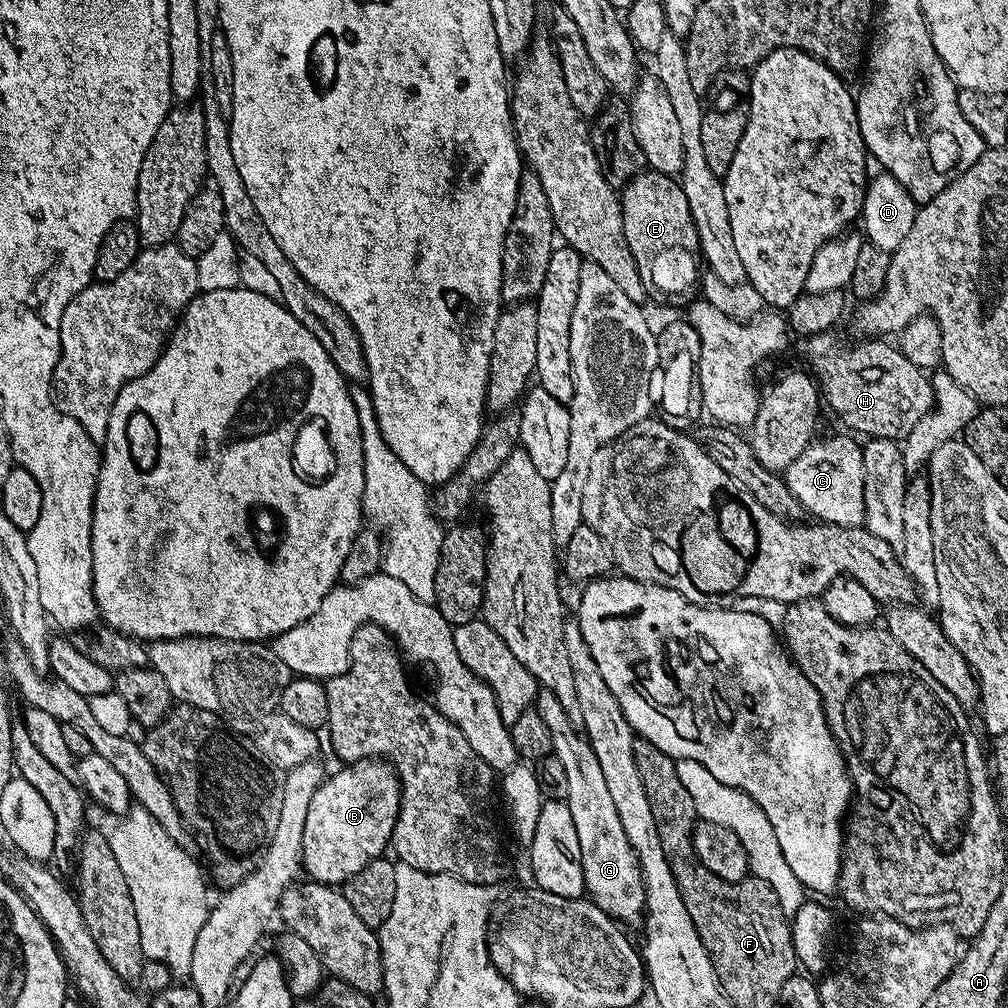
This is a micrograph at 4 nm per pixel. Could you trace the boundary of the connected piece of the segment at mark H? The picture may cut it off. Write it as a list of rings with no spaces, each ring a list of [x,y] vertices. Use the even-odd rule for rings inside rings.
[[[824,332],[821,336],[810,336],[803,341],[804,352],[812,363],[811,371],[818,377],[818,387],[827,407],[829,404],[836,411],[837,418],[848,427],[845,429],[856,434],[861,432],[861,437],[903,441],[919,420],[933,409],[932,382],[925,369],[914,366],[914,362],[903,356],[899,347],[892,345],[891,348],[887,339],[864,338],[861,344],[847,348],[832,338],[832,332]]]

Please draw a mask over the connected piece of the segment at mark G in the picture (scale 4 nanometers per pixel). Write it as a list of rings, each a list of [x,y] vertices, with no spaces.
[[[541,691],[534,701],[534,710],[542,722],[546,722],[552,739],[552,751],[566,770],[566,802],[574,817],[574,830],[578,830],[578,842],[582,846],[582,870],[587,895],[593,904],[621,925],[639,925],[645,913],[644,876],[640,873],[640,863],[622,830],[618,812],[614,810],[606,778],[602,778],[602,766],[598,766],[594,750],[574,727],[566,710],[562,710],[562,702],[558,702],[552,692]]]

